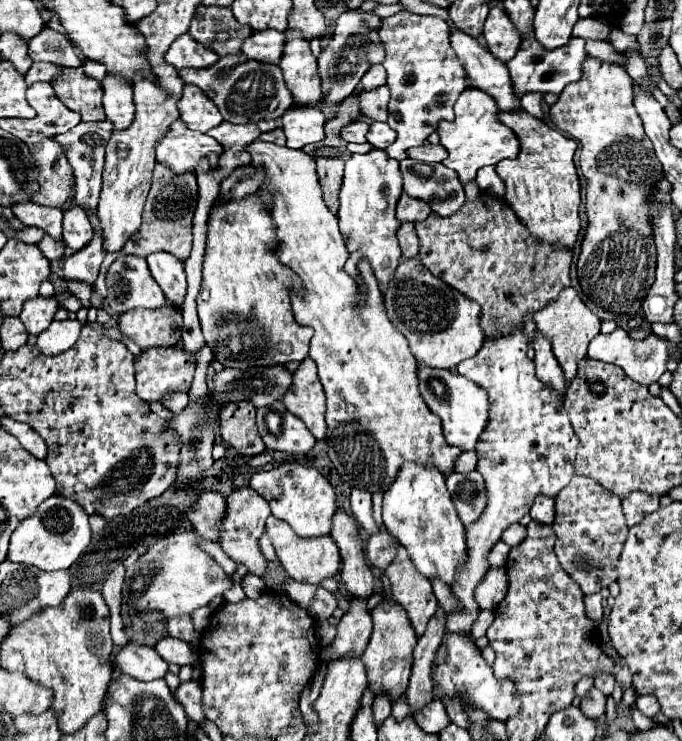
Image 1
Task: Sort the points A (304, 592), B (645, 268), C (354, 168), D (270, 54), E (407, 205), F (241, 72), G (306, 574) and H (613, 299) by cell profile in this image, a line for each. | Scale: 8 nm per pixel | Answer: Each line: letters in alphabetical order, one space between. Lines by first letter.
A
B H
C
D
E
F
G

